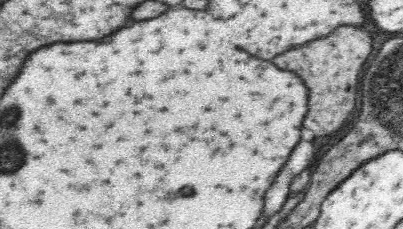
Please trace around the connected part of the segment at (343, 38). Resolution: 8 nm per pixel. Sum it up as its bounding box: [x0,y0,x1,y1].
[273,25,373,137]

